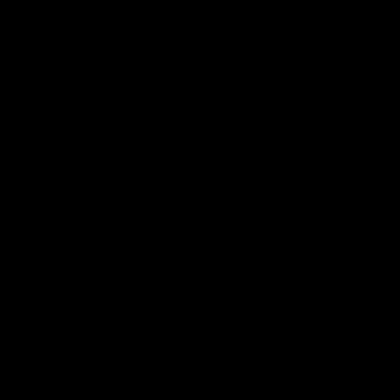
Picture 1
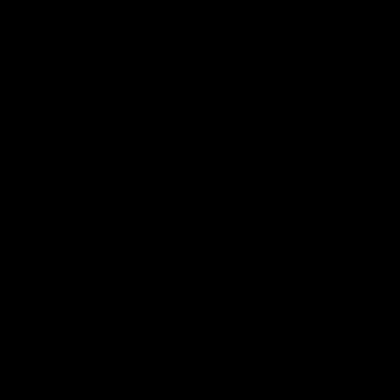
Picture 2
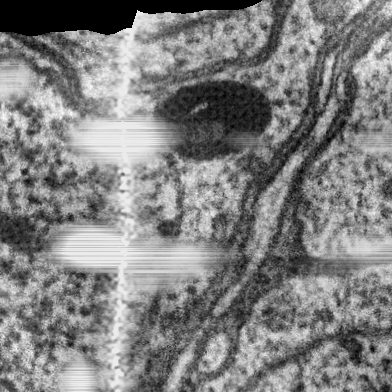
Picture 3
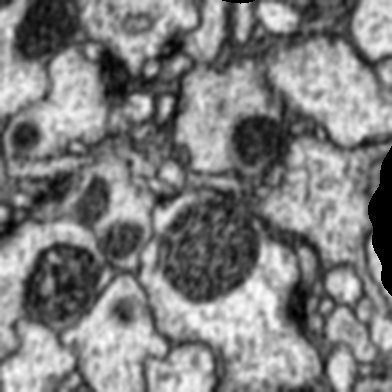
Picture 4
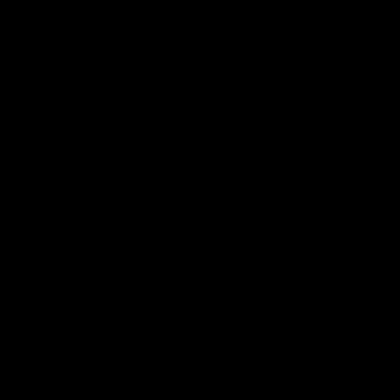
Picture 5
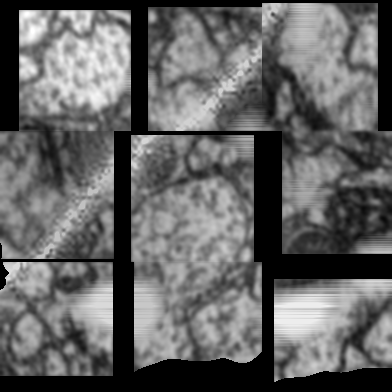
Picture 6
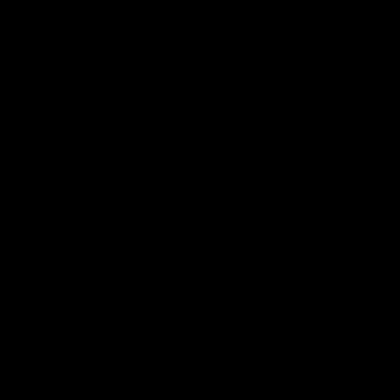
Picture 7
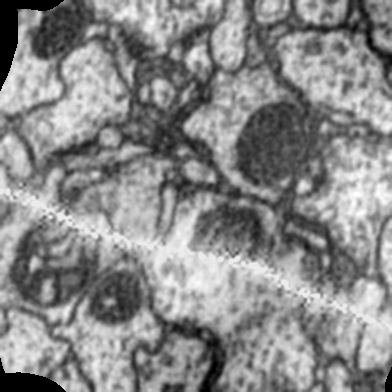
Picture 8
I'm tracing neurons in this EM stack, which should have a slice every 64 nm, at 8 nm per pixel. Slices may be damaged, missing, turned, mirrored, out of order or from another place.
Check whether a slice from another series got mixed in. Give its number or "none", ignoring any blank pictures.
3

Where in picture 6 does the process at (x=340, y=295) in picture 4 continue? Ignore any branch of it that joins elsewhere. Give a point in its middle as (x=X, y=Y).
(x=39, y=283)

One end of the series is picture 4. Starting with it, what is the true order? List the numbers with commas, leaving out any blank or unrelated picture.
4, 8, 6

